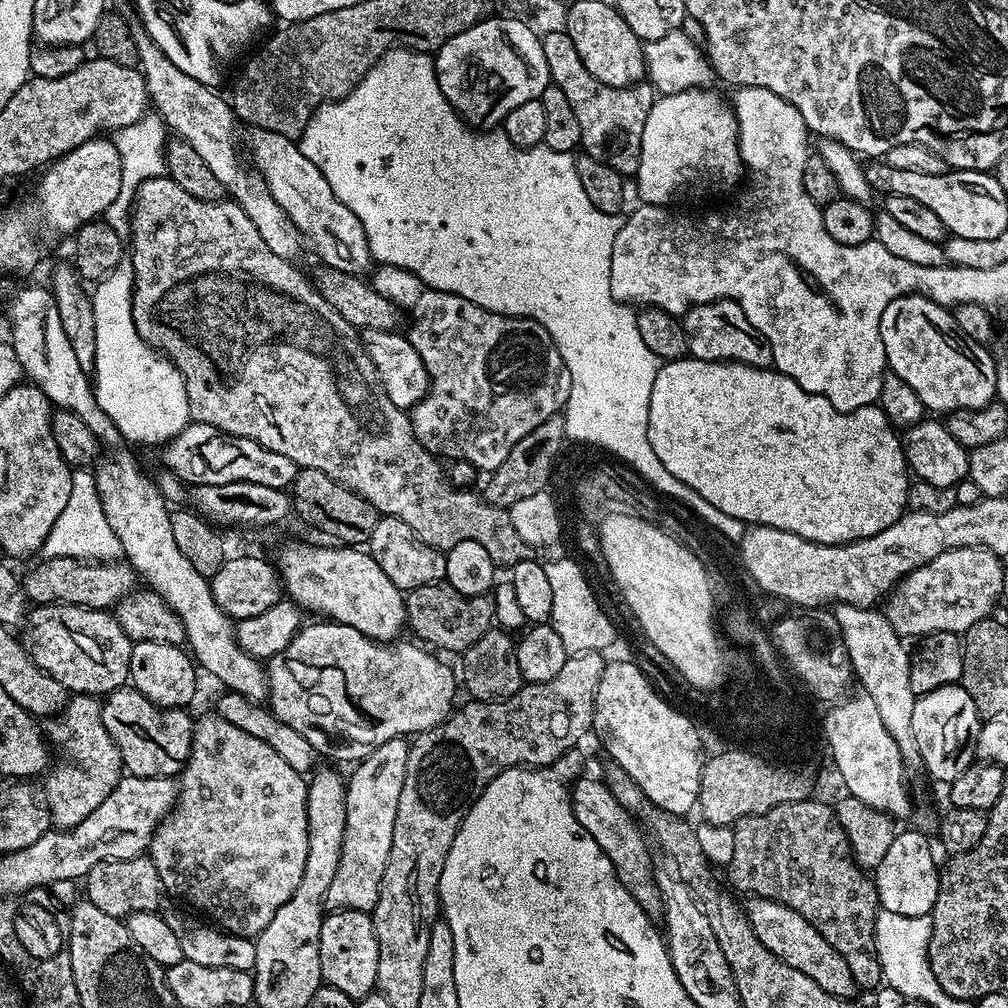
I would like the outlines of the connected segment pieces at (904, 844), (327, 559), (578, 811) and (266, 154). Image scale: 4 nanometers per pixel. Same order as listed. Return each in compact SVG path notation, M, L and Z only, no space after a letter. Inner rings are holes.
M897 831L886 858L874 869L874 883L879 907L890 914L927 916L936 905L940 889L941 869L936 868L936 856L928 840L920 832Z
M288 544L274 560L274 567L279 575L283 591L287 599L299 604L301 609L321 612L321 617L337 624L348 625L361 631L372 640L395 641L400 631L405 631L408 615L404 609L405 593L401 592L386 574L382 574L382 566L374 562L374 558L356 546L332 546L336 548L319 548L316 544Z
M584 774L571 785L570 795L572 798L572 809L574 818L602 846L602 850L610 858L622 886L630 890L634 902L646 910L646 914L653 918L659 917L664 911L662 894L656 885L656 869L654 859L648 853L648 846L644 842L641 827L637 824L634 816L622 807L618 798L608 789L603 779L595 780L590 774Z
M253 127L251 131L248 136L248 144L253 152L252 160L250 156L251 167L266 182L268 193L300 231L301 237L307 243L308 240L312 243L313 250L320 255L321 265L352 272L355 276L364 276L374 264L370 246L366 242L366 232L362 230L362 222L358 222L358 217L350 211L350 206L342 206L342 202L338 202L334 190L330 190L330 182L322 178L322 170L318 170L318 166L314 166L314 162L310 162L306 154L302 154L299 143L293 137L274 134L265 128Z

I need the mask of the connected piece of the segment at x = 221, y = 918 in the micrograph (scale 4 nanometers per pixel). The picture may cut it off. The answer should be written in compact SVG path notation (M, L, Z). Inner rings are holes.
M209 714L195 721L192 730L192 749L190 758L184 766L184 771L178 776L178 795L172 811L165 816L164 821L156 827L150 845L150 858L158 870L161 889L197 908L197 913L203 914L209 921L215 922L223 931L231 932L234 936L255 938L262 930L266 930L270 918L290 902L290 894L298 890L298 882L302 882L302 870L306 870L306 850L308 849L308 780L301 773L292 769L282 759L282 754L274 750L262 738L254 738L254 734L246 734L238 730L238 726L230 726L226 718Z

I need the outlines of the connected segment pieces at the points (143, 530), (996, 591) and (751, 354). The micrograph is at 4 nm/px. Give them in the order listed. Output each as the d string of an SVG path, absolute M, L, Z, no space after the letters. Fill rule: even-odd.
M124 448L101 455L94 475L106 522L110 530L118 534L127 563L132 565L137 577L145 579L147 587L158 593L172 607L174 614L178 614L195 663L203 671L205 668L210 675L217 676L227 691L237 692L257 702L267 701L268 674L265 665L238 646L236 625L232 617L224 613L222 606L214 602L209 577L198 574L198 570L194 570L183 556L182 550L178 550L174 533L170 530L170 505L153 477L151 480Z
M974 546L938 554L938 558L926 562L926 566L914 570L895 585L894 591L887 597L886 615L890 626L894 626L897 634L905 638L925 638L935 632L962 634L970 626L974 626L974 622L987 620L993 615L992 607L999 602L1000 595L1004 592L1004 564L1005 561L990 550Z
M715 300L709 304L693 304L682 317L684 337L688 343L688 356L693 360L733 360L739 364L749 364L755 368L767 368L772 364L772 351L767 340L763 339L754 326L750 326L750 318L733 300Z

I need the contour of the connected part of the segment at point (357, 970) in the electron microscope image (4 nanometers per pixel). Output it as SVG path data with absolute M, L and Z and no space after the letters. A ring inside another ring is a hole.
M342 908L325 915L320 931L320 978L327 987L342 990L357 1002L377 991L378 938L369 913Z

